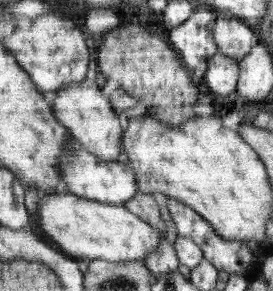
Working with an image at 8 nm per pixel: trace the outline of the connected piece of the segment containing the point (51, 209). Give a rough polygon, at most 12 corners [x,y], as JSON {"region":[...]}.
{"region":[[41,195],[38,225],[80,260],[143,262],[157,229],[123,206]]}

